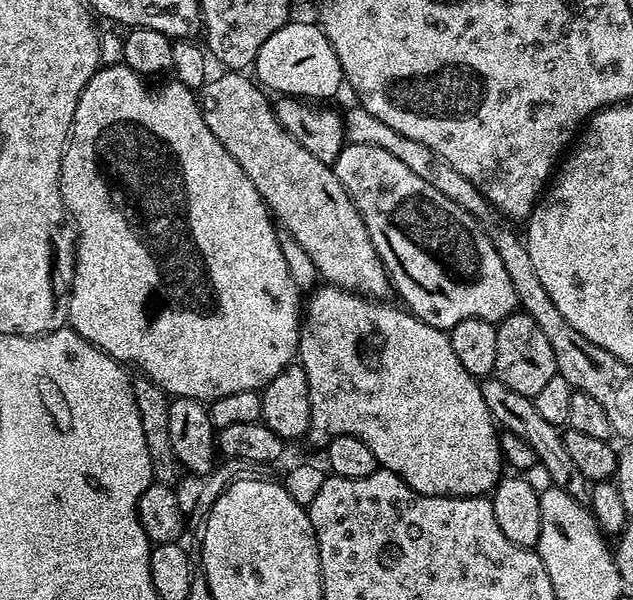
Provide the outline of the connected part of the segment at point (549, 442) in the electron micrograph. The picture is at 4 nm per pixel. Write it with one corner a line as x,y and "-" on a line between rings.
496,377
482,378
480,385
483,401
487,401
487,409
493,414
493,422
498,428
521,438
534,450
537,462
543,465
543,469
547,469
547,473
551,473
554,487
563,489
563,493
578,501
588,500
590,484
583,477
583,473
579,473
575,461
571,461
562,432
539,414
536,402
528,395
515,393
515,389
507,389
507,385
503,385
503,381
499,381

